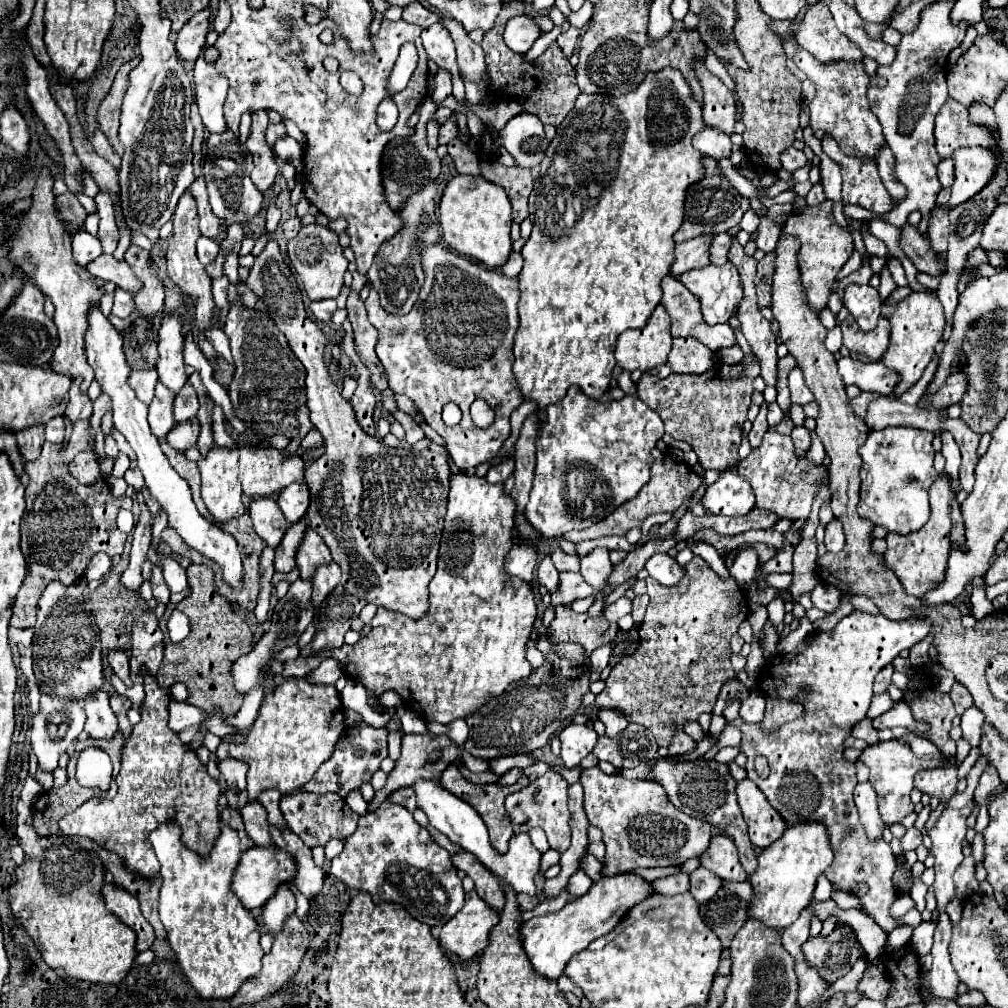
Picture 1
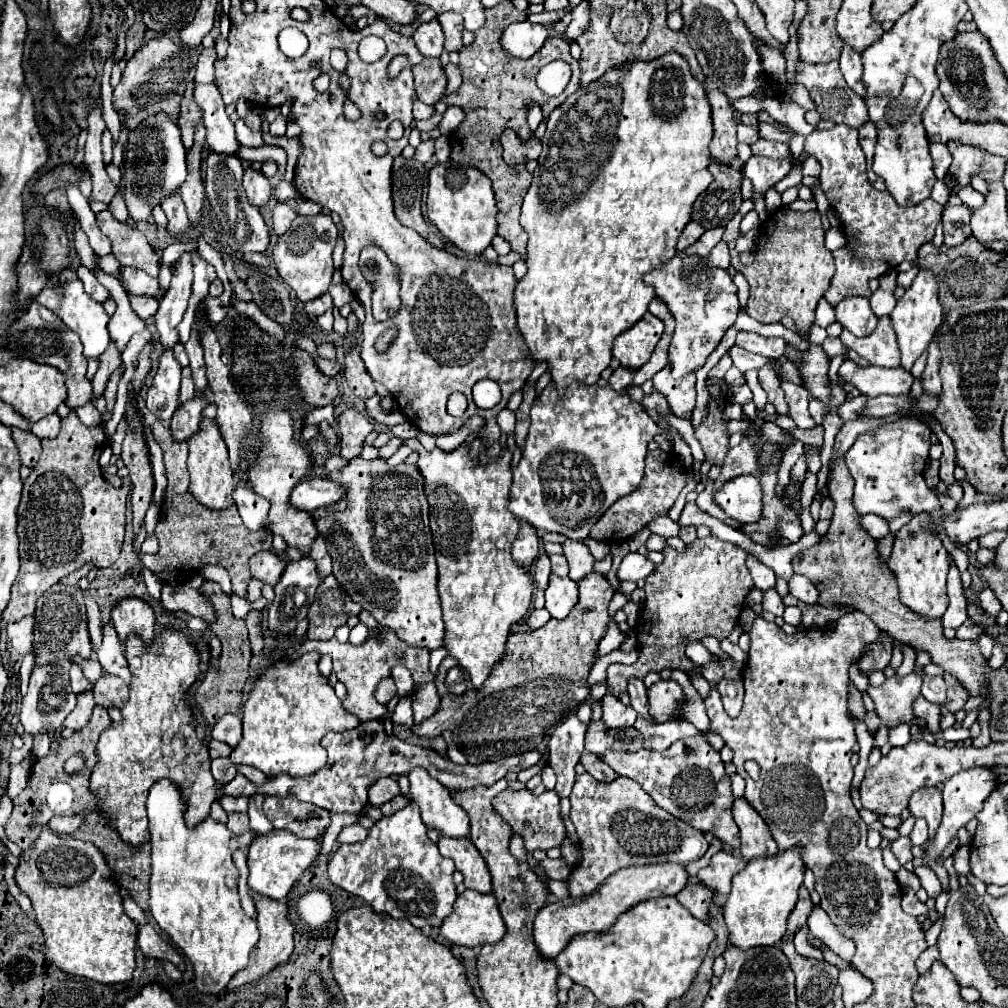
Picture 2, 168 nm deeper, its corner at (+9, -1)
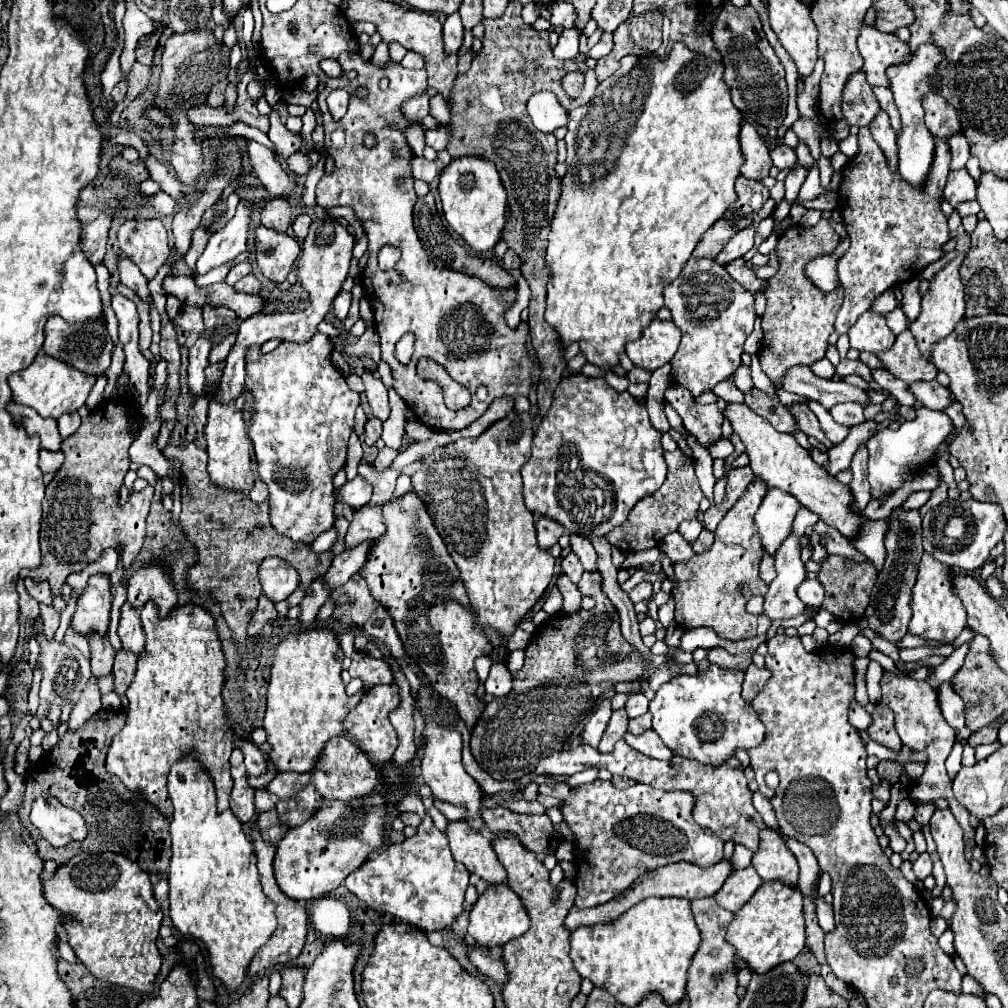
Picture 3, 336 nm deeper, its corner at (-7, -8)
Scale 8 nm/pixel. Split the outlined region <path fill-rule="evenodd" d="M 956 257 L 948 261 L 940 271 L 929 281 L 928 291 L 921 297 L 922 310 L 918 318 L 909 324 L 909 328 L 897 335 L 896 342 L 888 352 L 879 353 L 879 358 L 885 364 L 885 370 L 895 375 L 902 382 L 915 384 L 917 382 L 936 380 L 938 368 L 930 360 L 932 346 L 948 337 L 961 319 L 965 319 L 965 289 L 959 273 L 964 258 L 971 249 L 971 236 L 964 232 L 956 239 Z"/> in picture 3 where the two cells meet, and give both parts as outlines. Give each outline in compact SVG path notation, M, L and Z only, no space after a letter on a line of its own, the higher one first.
M964 232L956 239L956 257L948 261L929 281L928 291L921 297L922 310L918 318L909 324L918 350L930 360L932 346L948 337L961 319L965 319L965 289L959 273L964 258L971 249L971 236Z
M907 328L902 331L900 335L897 335L896 342L892 344L890 350L879 353L879 358L885 364L885 370L898 377L902 382L908 384L933 381L936 380L936 376L938 375L938 368L918 350L918 345L916 344L914 335L910 332L910 328Z

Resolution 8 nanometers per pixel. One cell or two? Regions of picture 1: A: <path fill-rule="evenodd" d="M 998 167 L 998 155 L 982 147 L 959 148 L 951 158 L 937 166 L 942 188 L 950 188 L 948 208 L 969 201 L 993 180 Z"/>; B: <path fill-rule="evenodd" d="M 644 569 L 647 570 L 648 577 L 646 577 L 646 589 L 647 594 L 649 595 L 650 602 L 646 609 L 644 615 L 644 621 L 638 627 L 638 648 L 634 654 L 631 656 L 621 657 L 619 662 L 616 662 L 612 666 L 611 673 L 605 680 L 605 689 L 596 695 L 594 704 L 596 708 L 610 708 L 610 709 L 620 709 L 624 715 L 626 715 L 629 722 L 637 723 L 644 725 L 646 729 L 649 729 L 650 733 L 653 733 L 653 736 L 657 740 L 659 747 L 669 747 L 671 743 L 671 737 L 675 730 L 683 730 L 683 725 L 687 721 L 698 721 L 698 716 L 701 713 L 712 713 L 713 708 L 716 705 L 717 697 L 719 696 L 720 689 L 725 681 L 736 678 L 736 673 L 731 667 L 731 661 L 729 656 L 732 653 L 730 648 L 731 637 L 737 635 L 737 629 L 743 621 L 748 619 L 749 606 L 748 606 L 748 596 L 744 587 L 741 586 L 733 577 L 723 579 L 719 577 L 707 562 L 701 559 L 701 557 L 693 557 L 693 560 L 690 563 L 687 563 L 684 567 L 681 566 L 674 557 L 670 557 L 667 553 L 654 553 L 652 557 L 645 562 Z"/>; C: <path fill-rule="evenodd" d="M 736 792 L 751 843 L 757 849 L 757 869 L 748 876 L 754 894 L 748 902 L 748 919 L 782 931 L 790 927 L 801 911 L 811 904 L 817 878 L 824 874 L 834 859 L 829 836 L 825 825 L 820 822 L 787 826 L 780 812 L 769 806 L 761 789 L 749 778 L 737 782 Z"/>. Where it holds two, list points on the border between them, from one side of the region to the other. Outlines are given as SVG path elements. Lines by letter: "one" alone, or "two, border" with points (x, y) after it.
A: two, border (951, 158), (953, 182), (950, 187)
B: two, border (684, 567), (684, 575), (670, 586), (648, 577)
C: two, border (787, 826), (778, 839), (769, 846), (757, 851)

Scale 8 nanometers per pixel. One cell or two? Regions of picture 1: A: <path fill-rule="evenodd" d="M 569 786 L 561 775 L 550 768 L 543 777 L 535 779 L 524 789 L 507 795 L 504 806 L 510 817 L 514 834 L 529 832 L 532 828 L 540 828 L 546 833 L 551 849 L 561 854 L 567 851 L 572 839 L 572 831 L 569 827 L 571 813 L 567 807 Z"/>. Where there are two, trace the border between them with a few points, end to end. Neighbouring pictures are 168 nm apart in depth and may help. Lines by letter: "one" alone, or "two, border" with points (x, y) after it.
A: one

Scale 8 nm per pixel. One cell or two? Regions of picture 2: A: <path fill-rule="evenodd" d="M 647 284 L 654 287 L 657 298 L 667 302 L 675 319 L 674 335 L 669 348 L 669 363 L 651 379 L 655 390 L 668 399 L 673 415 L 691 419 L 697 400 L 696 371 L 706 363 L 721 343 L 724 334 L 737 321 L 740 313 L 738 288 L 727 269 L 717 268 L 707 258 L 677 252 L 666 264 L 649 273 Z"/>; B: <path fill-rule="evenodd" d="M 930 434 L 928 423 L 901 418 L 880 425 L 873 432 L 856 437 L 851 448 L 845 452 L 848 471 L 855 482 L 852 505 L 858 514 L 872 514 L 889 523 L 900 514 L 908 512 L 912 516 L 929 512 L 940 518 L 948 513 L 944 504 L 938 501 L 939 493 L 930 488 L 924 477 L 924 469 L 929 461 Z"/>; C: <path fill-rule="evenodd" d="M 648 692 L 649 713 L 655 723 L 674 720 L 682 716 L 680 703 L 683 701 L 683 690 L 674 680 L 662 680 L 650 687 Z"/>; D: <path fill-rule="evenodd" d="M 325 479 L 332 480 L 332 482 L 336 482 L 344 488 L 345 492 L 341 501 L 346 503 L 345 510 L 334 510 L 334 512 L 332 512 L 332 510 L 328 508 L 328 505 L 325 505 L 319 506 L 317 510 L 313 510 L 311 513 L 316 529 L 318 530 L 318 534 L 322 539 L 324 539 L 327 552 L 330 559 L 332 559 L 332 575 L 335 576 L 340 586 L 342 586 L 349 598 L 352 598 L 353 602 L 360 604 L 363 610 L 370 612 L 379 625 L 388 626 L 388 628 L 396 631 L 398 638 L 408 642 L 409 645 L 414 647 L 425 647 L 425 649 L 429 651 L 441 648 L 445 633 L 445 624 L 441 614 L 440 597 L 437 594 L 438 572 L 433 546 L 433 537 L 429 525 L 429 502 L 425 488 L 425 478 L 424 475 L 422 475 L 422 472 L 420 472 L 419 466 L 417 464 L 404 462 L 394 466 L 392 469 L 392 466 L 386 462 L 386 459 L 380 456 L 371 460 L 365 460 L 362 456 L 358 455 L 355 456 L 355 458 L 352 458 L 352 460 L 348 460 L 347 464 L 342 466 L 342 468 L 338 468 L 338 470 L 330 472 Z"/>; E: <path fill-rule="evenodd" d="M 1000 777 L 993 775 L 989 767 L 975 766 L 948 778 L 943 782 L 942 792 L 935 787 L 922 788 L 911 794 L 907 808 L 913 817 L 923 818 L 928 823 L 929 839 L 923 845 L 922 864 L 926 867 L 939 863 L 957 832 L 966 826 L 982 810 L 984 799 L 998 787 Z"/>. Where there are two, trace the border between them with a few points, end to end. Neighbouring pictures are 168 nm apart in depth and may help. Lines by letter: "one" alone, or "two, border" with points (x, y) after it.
A: two, border (670, 362), (671, 373), (675, 377), (679, 377), (688, 371), (695, 371)
B: one
C: one
D: one
E: two, border (941, 792), (941, 818), (931, 837)

